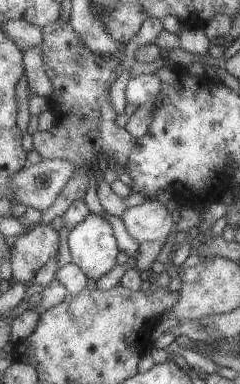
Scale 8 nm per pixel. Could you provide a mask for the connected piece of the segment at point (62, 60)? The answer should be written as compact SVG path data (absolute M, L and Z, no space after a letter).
M60 19L51 21L46 26L41 27L41 43L38 46L41 49L43 69L51 83L48 99L56 103L56 120L54 121L54 128L43 132L36 130L31 135L33 149L37 151L42 160L64 160L74 164L75 167L71 178L60 188L55 201L44 211L41 211L42 216L38 224L56 224L72 201L83 199L88 185L86 170L90 168L91 171L95 171L97 157L102 155L107 161L113 158L115 161L113 166L119 166L120 170L123 170L127 165L127 157L134 149L136 138L131 136L123 127L120 127L120 123L116 123L116 107L112 107L112 99L108 98L108 92L112 91L112 81L122 71L120 65L109 58L108 54L97 54L90 51L82 44L82 40L68 23L64 23Z

